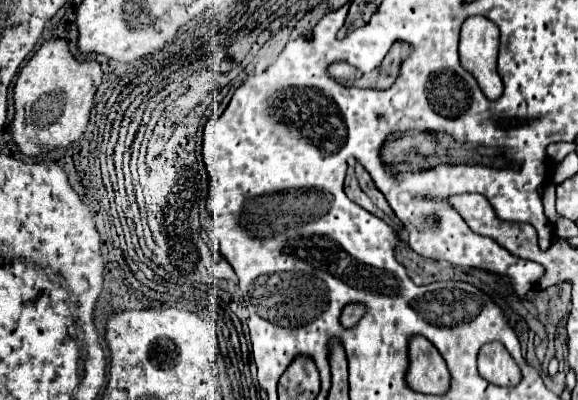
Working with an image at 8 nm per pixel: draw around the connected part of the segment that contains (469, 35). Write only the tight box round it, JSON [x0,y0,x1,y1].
[460,16,502,100]

